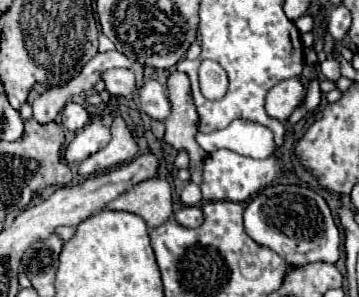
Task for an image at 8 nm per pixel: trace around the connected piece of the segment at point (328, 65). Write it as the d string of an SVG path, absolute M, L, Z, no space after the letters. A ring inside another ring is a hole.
M327 57L321 65L321 73L327 77L327 79L331 79L331 81L337 81L339 77L341 77L341 73L339 73L339 69L341 69L341 63L337 61L337 57Z

